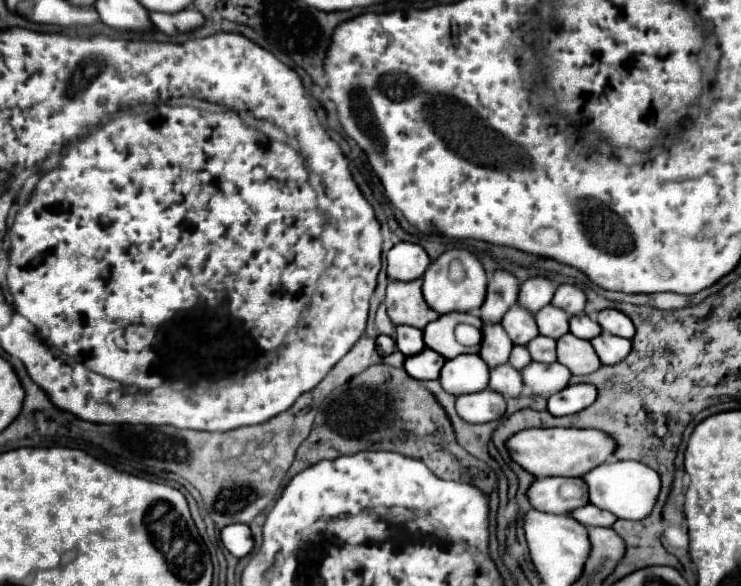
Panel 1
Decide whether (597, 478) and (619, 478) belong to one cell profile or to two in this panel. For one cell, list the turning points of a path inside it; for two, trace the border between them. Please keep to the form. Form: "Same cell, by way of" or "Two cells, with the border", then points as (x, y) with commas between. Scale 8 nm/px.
Same cell, by way of (608, 478)

